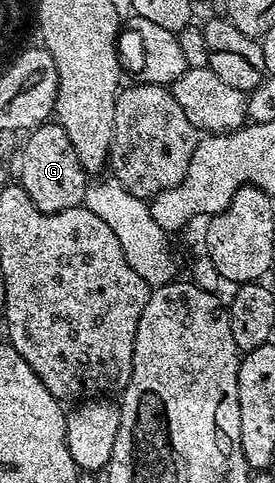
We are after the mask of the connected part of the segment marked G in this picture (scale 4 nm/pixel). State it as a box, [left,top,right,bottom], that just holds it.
[20,121,88,213]

